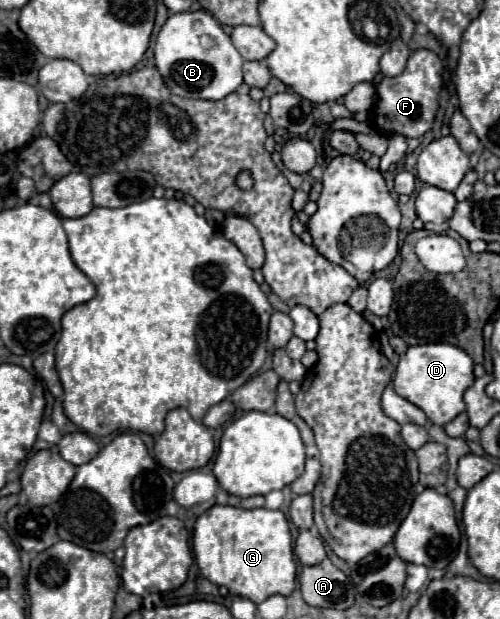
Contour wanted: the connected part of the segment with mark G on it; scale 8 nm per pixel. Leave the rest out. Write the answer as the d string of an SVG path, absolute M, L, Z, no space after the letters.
M213 505L195 521L193 551L201 573L231 593L263 603L271 595L291 595L295 589L293 541L285 515L271 509L241 509Z

